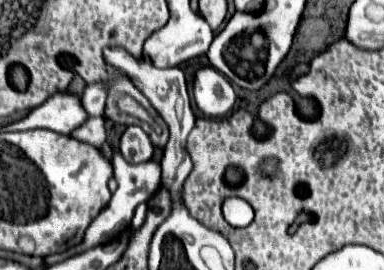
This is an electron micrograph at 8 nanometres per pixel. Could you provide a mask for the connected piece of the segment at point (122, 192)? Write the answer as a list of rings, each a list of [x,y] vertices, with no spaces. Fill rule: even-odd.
[[[119,152],[113,154],[113,172],[115,172],[115,180],[117,180],[117,190],[113,194],[113,198],[109,200],[109,204],[99,212],[99,216],[89,224],[87,232],[85,232],[85,238],[81,244],[73,246],[73,252],[79,254],[83,250],[89,250],[93,246],[99,246],[99,244],[105,244],[105,240],[113,240],[117,238],[117,234],[125,232],[131,224],[131,218],[133,218],[133,212],[137,208],[137,204],[141,202],[147,202],[159,188],[159,182],[161,182],[161,166],[159,162],[155,160],[147,160],[147,162],[141,162],[141,164],[129,164]]]

